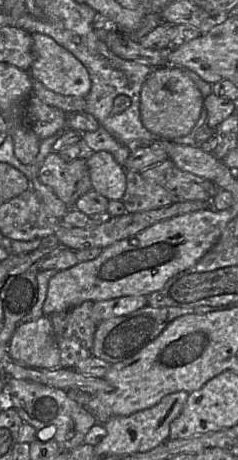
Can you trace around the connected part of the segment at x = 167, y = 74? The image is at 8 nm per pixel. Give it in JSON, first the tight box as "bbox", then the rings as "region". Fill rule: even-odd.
{"bbox":[140,68,204,140],"region":[[[153,68],[140,93],[140,115],[144,127],[165,140],[191,133],[203,110],[204,96],[181,68]]]}

